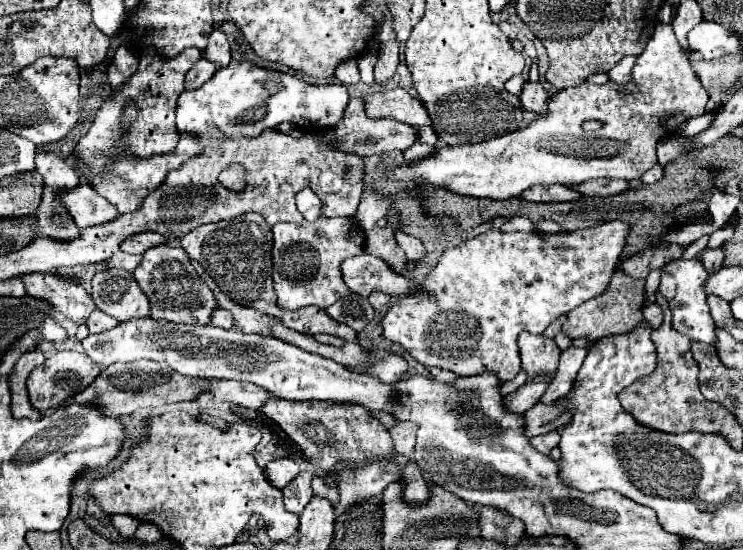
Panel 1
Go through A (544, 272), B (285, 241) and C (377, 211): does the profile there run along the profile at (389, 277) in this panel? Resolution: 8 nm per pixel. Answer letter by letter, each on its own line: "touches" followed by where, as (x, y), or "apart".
A: touches (412, 294)
B: touches (341, 271)
C: apart

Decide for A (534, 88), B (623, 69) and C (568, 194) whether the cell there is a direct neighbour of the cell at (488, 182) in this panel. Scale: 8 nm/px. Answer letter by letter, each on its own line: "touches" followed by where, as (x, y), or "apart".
A: touches (546, 105)
B: touches (629, 81)
C: touches (544, 185)

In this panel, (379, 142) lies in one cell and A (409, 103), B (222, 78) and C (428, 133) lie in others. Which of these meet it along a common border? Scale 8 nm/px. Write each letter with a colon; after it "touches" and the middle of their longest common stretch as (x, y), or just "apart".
A: touches (385, 117)
B: touches (341, 117)
C: touches (417, 134)

